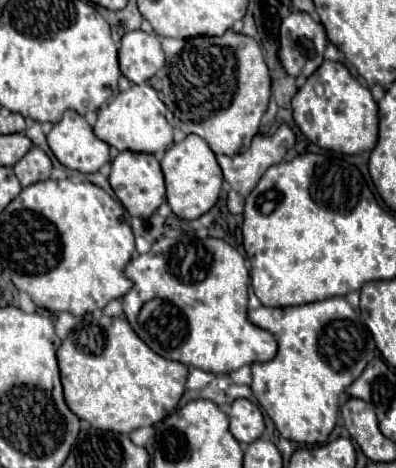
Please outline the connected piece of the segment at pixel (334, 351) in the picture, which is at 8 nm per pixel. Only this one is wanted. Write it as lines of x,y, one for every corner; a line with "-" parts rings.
339,296
289,308
261,306
249,310
249,320
269,330
279,344
273,360
251,366
255,398
283,438
297,444
325,444
337,424
341,392
371,360
371,334
367,334
365,324
349,302

